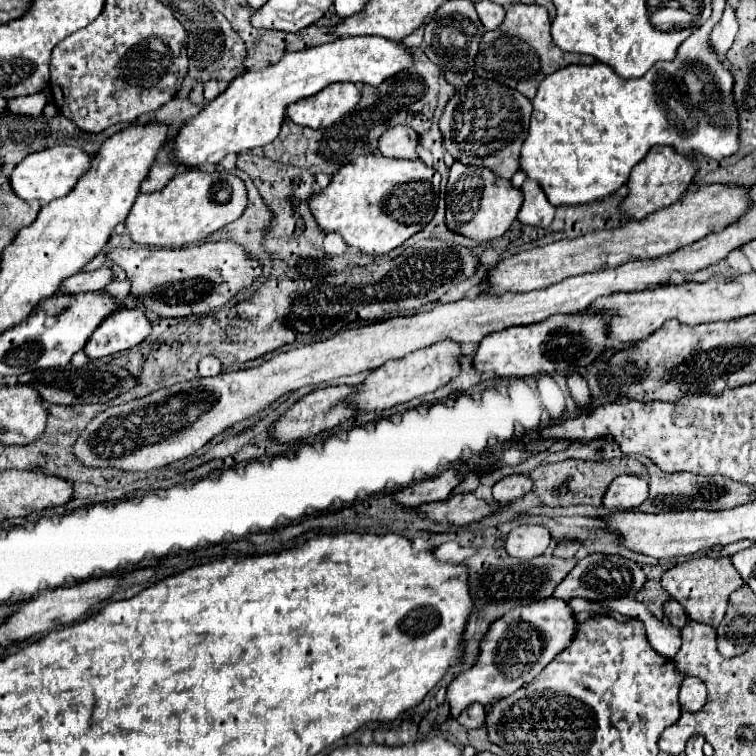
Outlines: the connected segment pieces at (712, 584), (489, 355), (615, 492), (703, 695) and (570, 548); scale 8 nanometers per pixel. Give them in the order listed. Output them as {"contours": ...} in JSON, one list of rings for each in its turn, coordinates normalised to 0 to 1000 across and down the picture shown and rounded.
{"contours":[[[[927,734],[927,737],[919,737],[919,739],[906,742],[906,745],[890,747],[885,755],[877,758],[874,774],[885,784],[885,790],[896,792],[903,800],[906,811],[914,819],[919,819],[925,824],[933,824],[933,827],[948,829],[954,824],[956,813],[959,813],[964,787],[970,782],[975,782],[975,779],[983,776],[983,766],[970,753],[964,737]]],[[[771,411],[753,417],[742,414],[739,419],[726,419],[713,430],[676,433],[660,440],[647,440],[634,454],[634,462],[626,472],[626,485],[644,496],[649,496],[652,491],[657,501],[668,499],[692,501],[700,496],[710,499],[763,491],[769,485],[782,483],[806,459],[800,440],[803,430],[798,430],[803,419],[808,419],[808,414],[792,414],[792,419],[771,419]]],[[[824,628],[808,636],[803,655],[798,657],[798,671],[803,673],[840,673],[856,660],[856,636],[840,628]]],[[[925,896],[903,898],[903,906],[898,911],[898,927],[903,940],[914,940],[914,943],[925,940],[935,927],[935,914],[930,901]]],[[[742,718],[742,721],[737,721],[737,726],[734,726],[734,737],[742,737],[742,739],[758,739],[766,724],[769,724],[766,718]]]]}

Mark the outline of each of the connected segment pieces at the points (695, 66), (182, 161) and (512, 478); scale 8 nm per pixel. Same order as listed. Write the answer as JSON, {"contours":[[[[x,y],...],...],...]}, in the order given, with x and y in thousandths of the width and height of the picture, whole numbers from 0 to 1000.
{"contours":[[[[938,22],[917,46],[911,46],[911,52],[906,52],[896,67],[896,75],[890,81],[872,81],[864,86],[864,91],[858,91],[851,102],[845,104],[821,104],[813,94],[808,94],[800,83],[784,83],[784,86],[750,86],[739,94],[734,94],[731,99],[724,99],[713,118],[710,126],[705,128],[705,149],[702,149],[702,165],[700,165],[700,176],[697,184],[692,187],[689,194],[689,210],[687,210],[687,226],[692,226],[700,237],[710,239],[713,247],[718,250],[718,255],[724,258],[724,266],[729,266],[729,271],[769,271],[769,269],[782,269],[790,266],[792,261],[800,261],[811,253],[816,253],[821,245],[829,242],[835,224],[856,205],[856,200],[864,192],[888,192],[893,194],[898,202],[903,205],[914,205],[919,200],[927,200],[930,205],[940,208],[940,210],[959,210],[964,205],[970,205],[975,200],[978,192],[978,157],[975,157],[975,147],[972,147],[972,136],[970,136],[970,99],[959,91],[956,78],[948,75],[940,62],[938,62],[938,44],[943,38],[943,33],[951,28],[951,22]]],[[[496,46],[454,49],[393,70],[380,70],[366,83],[345,94],[327,94],[311,102],[290,128],[276,134],[266,149],[247,160],[229,184],[231,218],[253,224],[269,216],[287,218],[300,202],[324,202],[337,194],[348,194],[369,179],[380,139],[422,123],[446,107],[488,110],[499,115],[501,107],[509,107],[541,89],[544,73],[538,62]]],[[[673,628],[663,636],[657,636],[652,642],[652,660],[655,665],[665,668],[665,665],[676,665],[687,657],[692,657],[694,652],[700,652],[705,644],[702,634],[694,631],[694,628]]]]}

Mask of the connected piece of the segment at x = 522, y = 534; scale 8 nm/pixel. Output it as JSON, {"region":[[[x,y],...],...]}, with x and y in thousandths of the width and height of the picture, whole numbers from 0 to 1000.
{"region":[[[687,694],[681,697],[668,716],[668,726],[673,737],[702,742],[713,737],[729,716],[726,700],[718,694]]]}

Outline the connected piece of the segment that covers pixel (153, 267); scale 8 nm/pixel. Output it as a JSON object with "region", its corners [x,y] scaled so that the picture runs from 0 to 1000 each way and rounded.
{"region":[[[274,319],[237,329],[157,327],[147,329],[139,340],[165,358],[168,372],[173,374],[171,388],[184,393],[192,414],[213,419],[276,417],[306,401],[321,380],[332,377],[332,372],[345,364],[340,345],[329,343],[327,332],[306,319]]]}

